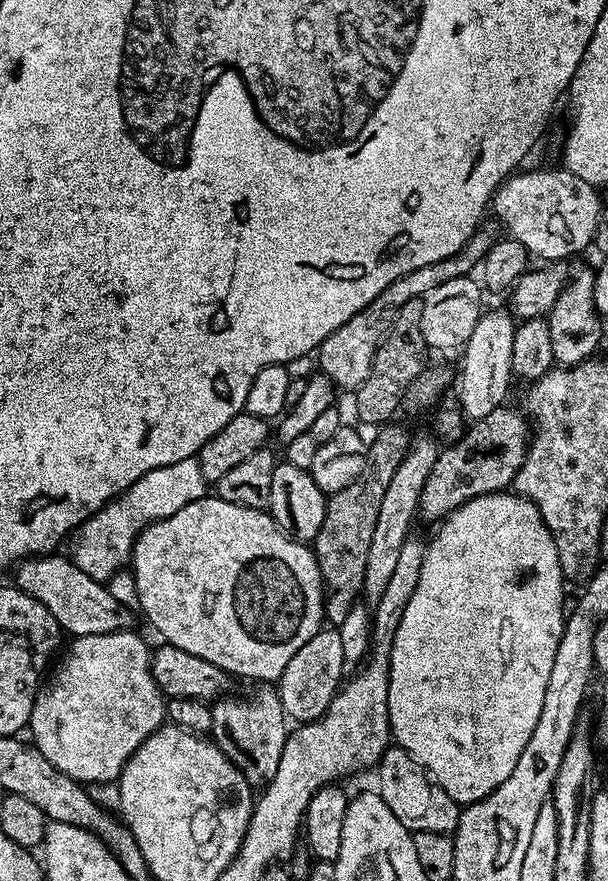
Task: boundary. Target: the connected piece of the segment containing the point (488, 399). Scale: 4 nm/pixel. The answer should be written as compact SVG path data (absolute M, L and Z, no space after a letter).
M485 311L481 314L462 349L464 357L460 360L460 372L458 368L458 384L460 380L458 407L469 421L486 418L490 410L501 407L507 401L504 399L508 396L508 387L514 384L512 355L517 321L507 311L505 312Z

